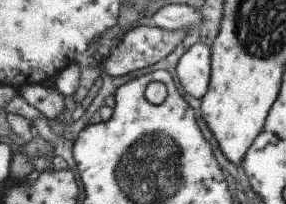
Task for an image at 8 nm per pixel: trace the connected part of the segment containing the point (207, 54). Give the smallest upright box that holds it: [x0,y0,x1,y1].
[176,42,212,99]

